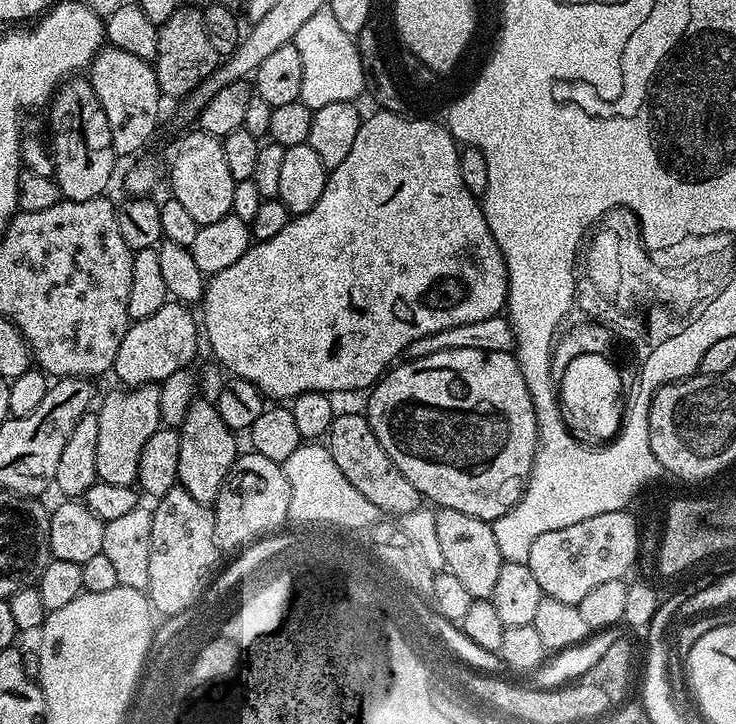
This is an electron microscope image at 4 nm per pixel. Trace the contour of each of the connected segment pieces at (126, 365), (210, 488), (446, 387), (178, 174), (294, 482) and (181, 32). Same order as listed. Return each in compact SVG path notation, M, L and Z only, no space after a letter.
M169 300L156 314L129 325L112 367L113 374L123 381L125 387L158 384L170 374L191 365L198 350L200 328L190 312L191 309L181 301Z
M197 398L186 410L186 418L178 429L180 446L178 448L178 484L186 490L186 494L198 498L198 502L209 506L215 505L218 494L226 482L236 461L237 433L222 422L222 414L218 414L215 403L211 399Z
M442 350L438 354L430 354L426 358L400 362L376 381L367 396L366 415L378 442L382 442L382 450L386 450L386 454L390 454L394 466L398 466L398 470L402 470L402 474L406 474L406 478L410 478L412 485L420 491L421 497L429 505L435 506L437 509L462 510L462 514L474 514L474 518L482 518L491 522L502 518L502 514L506 514L520 501L520 495L524 493L524 486L528 483L528 475L534 462L538 422L534 414L534 402L530 402L530 390L526 390L526 378L522 378L522 370L512 352Z
M199 130L188 132L176 144L176 153L172 156L172 192L171 199L182 202L182 207L194 217L194 222L209 224L218 222L218 218L226 218L232 210L234 202L234 186L237 180L230 174L226 166L226 154L222 154L221 137L211 136Z
M318 442L301 444L282 467L291 486L288 517L292 522L316 525L320 518L328 518L342 524L360 526L365 525L365 521L375 519L374 504L347 482L346 476L335 465L334 458L325 445Z
M181 6L158 28L158 50L154 67L158 86L165 97L187 98L201 82L221 63L222 57L210 44L209 32L204 24L204 13L198 7Z

